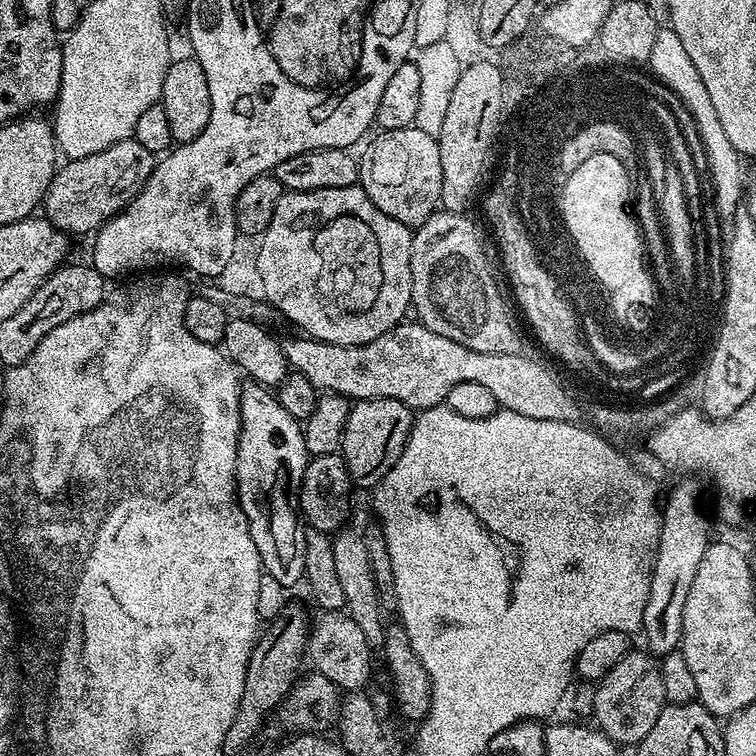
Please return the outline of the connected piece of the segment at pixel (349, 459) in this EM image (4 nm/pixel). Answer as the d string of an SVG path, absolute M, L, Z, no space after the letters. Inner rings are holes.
M394 398L358 400L349 407L339 455L344 457L348 478L353 485L361 484L368 490L375 489L381 478L394 466L394 462L398 462L408 441L413 419L413 409Z

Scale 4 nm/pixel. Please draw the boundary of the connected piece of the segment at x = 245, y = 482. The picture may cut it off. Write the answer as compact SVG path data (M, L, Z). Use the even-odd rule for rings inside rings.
M245 383L240 390L236 498L246 514L250 538L258 546L263 571L284 588L304 580L304 532L293 497L288 497L288 487L299 481L309 459L301 421L290 418L267 387Z

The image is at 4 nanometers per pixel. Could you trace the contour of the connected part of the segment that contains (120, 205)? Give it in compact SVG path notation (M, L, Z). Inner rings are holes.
M134 138L114 142L114 146L98 150L98 154L61 163L43 198L43 215L61 232L95 233L111 216L124 211L124 207L142 190L157 163L157 157L146 150L146 146L138 146Z

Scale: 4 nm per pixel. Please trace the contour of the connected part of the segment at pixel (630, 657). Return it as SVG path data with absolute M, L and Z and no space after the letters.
M630 650L595 687L593 719L597 728L617 745L637 745L650 732L666 703L659 665L645 651Z

